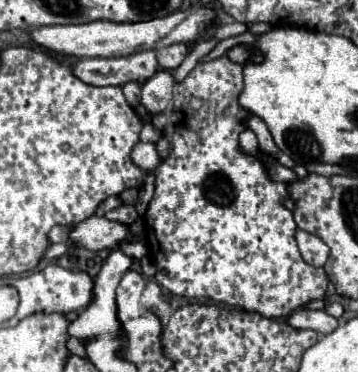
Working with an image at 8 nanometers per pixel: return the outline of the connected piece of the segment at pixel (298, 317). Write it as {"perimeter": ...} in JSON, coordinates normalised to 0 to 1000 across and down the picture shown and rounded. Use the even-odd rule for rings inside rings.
{"perimeter":[[[838,825],[838,831],[827,831],[827,841],[816,841],[804,852],[804,874],[827,879],[827,884],[872,884],[872,890],[911,901],[911,895],[927,895],[939,884],[944,863],[927,847],[916,847],[911,836]]]}

